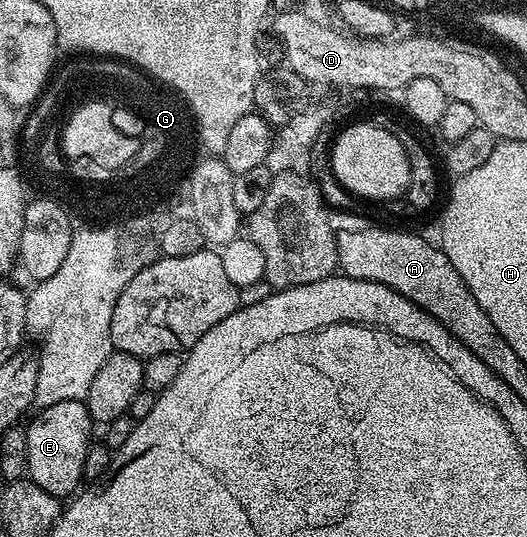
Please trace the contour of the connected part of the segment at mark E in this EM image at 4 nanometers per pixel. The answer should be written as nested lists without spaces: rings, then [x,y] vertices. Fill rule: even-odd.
[[[84,401],[51,403],[44,406],[40,412],[41,414],[25,429],[29,464],[27,477],[39,487],[43,487],[43,491],[65,499],[78,488],[77,484],[82,484],[87,451],[94,440],[95,422],[90,417]],[[69,492],[71,493],[68,495]]]

